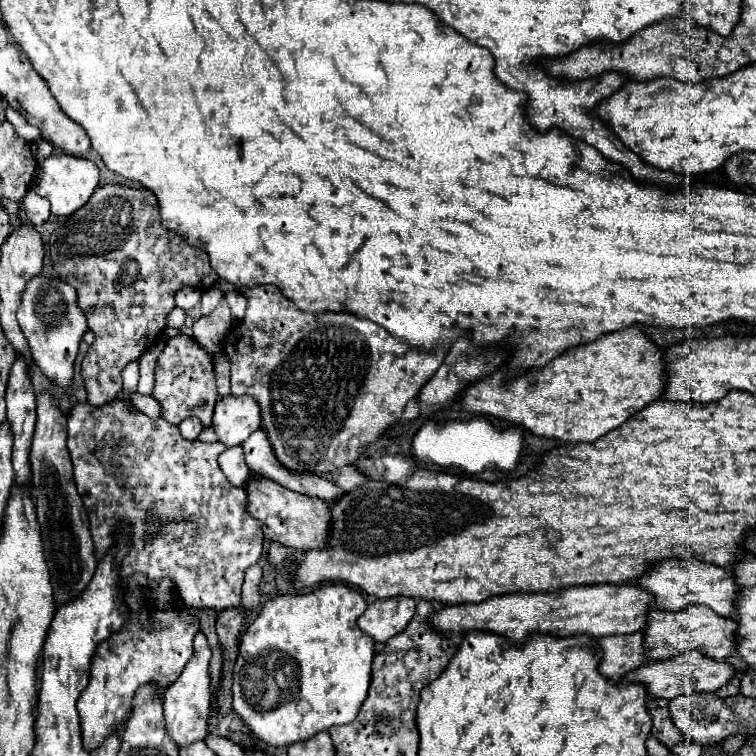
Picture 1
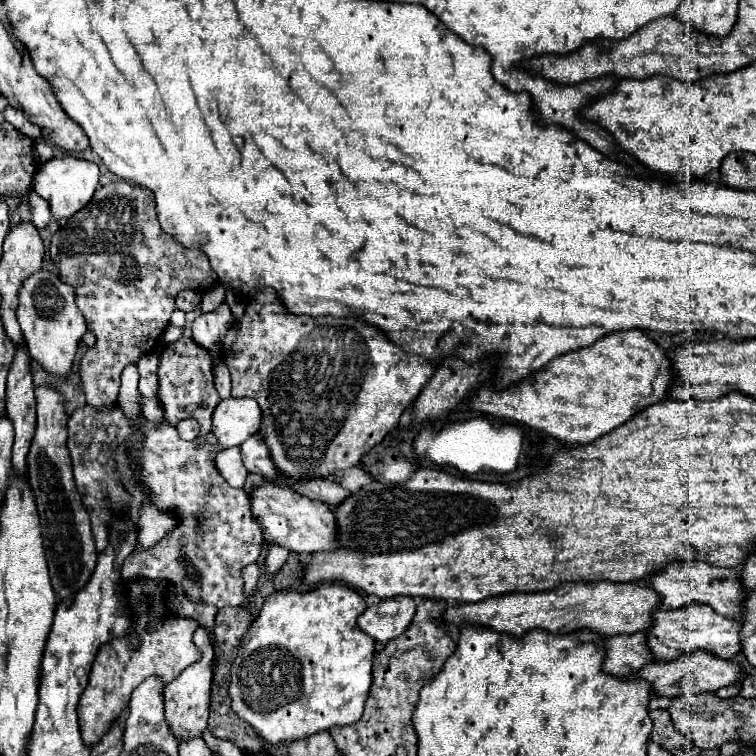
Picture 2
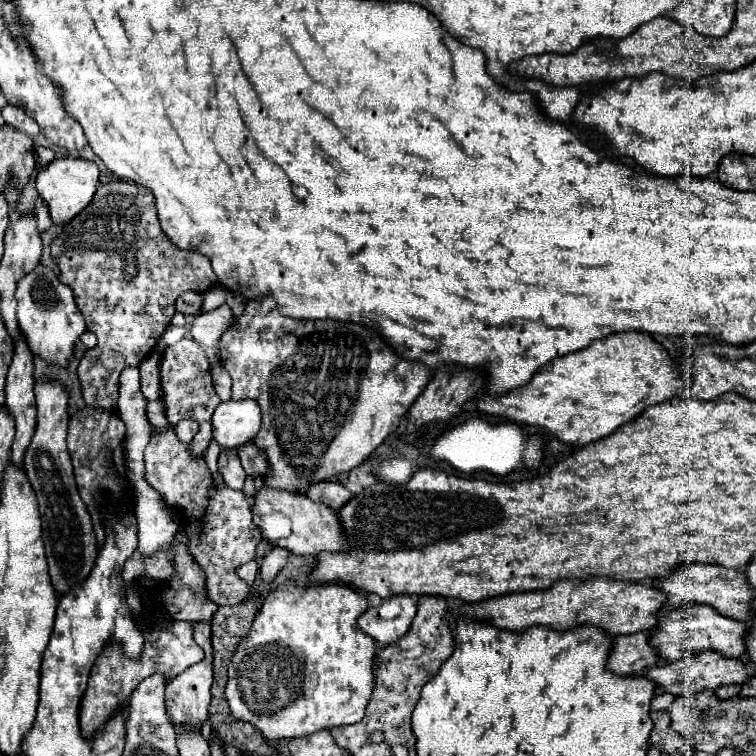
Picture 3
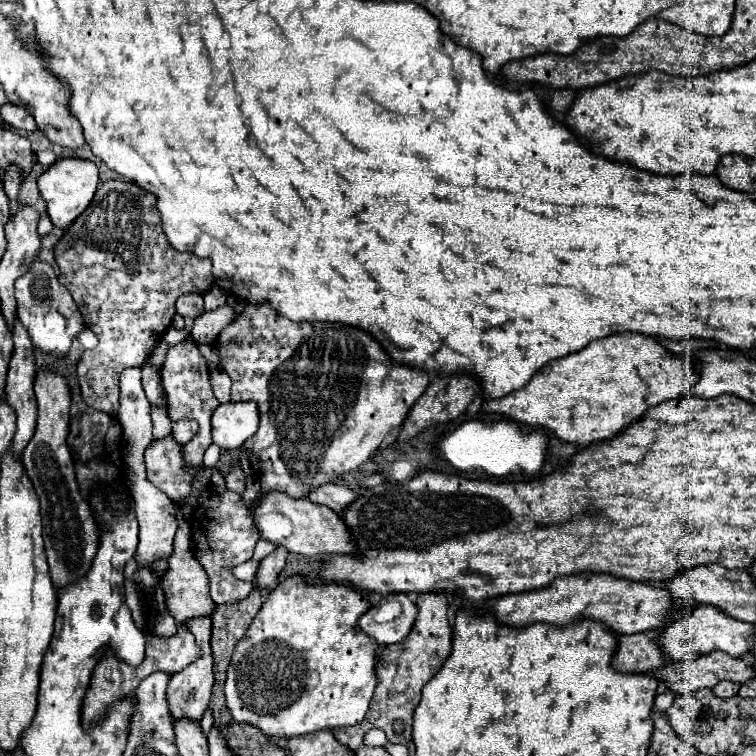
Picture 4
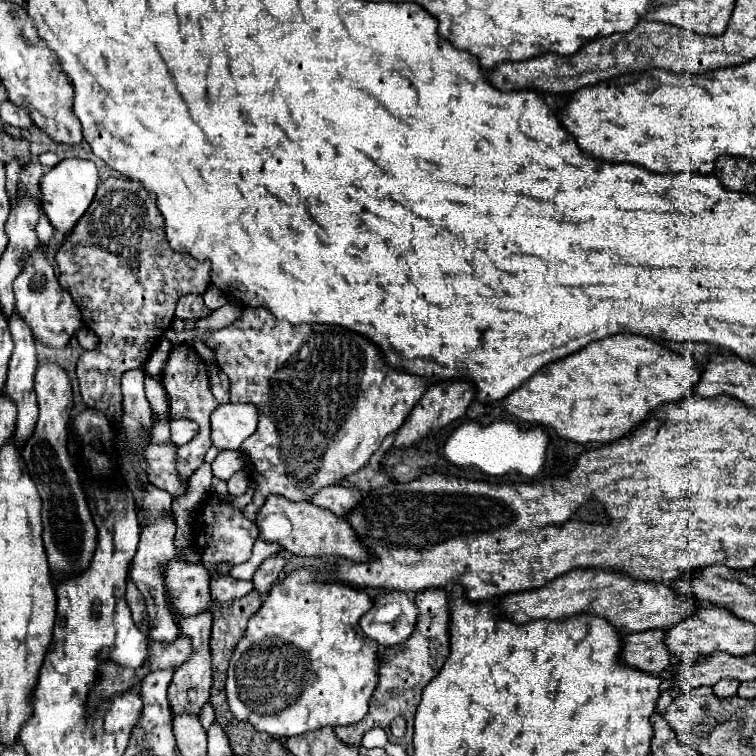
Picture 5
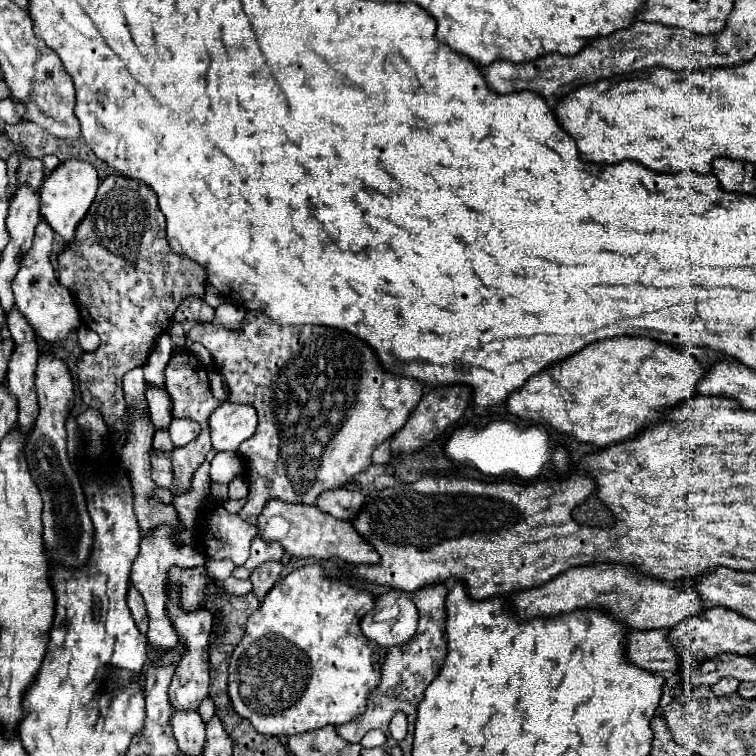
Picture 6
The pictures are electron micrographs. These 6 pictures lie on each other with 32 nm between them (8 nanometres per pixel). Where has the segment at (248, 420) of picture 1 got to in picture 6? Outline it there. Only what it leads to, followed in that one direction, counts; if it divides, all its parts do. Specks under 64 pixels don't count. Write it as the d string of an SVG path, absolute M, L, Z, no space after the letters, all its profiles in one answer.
M220 404L210 414L210 434L214 450L238 450L238 446L254 434L256 424L256 408L250 408L250 404Z

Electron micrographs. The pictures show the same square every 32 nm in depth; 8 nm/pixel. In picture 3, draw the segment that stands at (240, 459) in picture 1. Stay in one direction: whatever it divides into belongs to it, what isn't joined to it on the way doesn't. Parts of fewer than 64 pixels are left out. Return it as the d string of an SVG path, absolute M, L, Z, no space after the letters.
M222 450L220 456L218 456L218 470L220 470L224 482L226 482L230 488L240 490L240 488L244 486L246 472L244 472L244 468L242 468L238 450Z

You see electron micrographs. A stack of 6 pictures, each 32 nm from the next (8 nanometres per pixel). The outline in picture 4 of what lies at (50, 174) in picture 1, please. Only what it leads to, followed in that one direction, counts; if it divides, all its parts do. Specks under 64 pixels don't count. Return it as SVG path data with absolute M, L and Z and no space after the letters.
M60 158L38 176L40 196L46 202L46 210L52 224L58 228L68 228L68 224L72 224L74 218L78 218L84 212L84 208L92 202L96 188L98 188L98 166L90 160Z

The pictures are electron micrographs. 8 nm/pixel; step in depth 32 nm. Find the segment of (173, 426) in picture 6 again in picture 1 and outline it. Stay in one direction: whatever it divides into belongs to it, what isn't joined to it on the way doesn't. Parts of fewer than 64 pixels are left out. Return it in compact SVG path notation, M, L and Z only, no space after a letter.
M192 416L192 418L182 420L182 422L178 424L178 428L180 428L180 434L182 434L186 440L194 440L194 438L198 438L198 434L202 432L202 422L200 422L196 416Z

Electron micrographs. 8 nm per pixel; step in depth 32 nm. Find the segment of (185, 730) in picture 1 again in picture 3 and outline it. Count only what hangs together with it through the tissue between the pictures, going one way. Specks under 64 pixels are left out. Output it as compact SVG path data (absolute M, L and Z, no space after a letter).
M196 622L194 624L194 640L204 650L204 660L188 666L182 674L166 684L166 712L174 728L188 728L192 732L200 732L208 718L210 704L210 686L212 686L212 644L210 644L210 624Z

